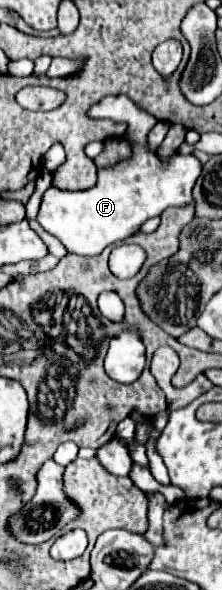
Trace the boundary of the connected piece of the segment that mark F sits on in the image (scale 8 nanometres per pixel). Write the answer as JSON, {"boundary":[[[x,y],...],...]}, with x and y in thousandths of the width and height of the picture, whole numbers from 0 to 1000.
{"boundary":[[[568,161],[468,164],[396,188],[396,195],[568,208],[595,263],[514,280],[450,283],[441,310],[414,320],[302,324],[225,315],[203,324],[162,371],[225,398],[261,402],[315,429],[342,432],[441,432],[486,415],[604,398],[649,375],[721,364],[739,354],[856,347],[865,317],[910,290],[910,276],[883,263],[784,259],[730,273],[730,266],[667,249],[667,225],[703,212],[703,198],[622,181]]]}

